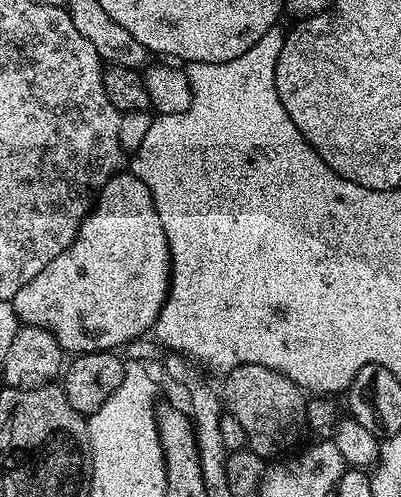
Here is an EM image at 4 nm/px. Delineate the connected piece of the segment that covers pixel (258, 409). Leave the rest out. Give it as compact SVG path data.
M238 365L223 376L222 402L227 414L242 424L247 450L265 461L288 451L308 431L309 396L299 383L266 365Z

